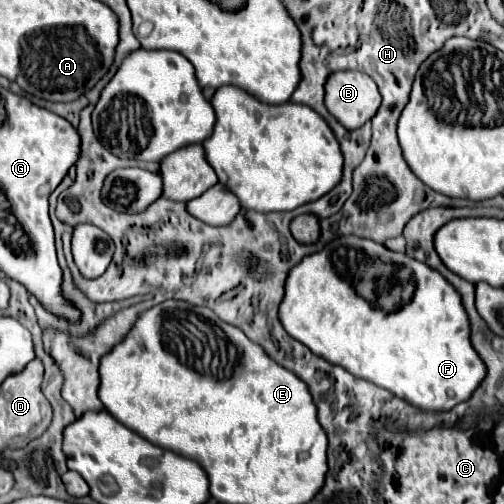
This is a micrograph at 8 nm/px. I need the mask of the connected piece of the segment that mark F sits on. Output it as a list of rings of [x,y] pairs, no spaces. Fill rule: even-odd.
[[[346,235],[346,237],[334,239],[322,251],[304,257],[290,271],[290,275],[286,279],[286,295],[284,295],[284,301],[280,305],[280,321],[282,321],[284,329],[290,333],[290,337],[294,337],[300,343],[304,343],[306,347],[310,347],[316,355],[324,357],[326,361],[330,361],[334,365],[340,365],[340,367],[348,369],[354,377],[372,381],[374,385],[378,385],[382,389],[388,389],[390,393],[394,393],[396,397],[402,397],[404,401],[410,401],[410,405],[414,405],[418,409],[426,409],[426,411],[450,411],[454,405],[458,405],[462,401],[468,401],[470,395],[474,393],[474,389],[478,389],[478,385],[486,377],[486,365],[480,359],[480,355],[476,353],[476,349],[470,345],[470,319],[468,319],[466,309],[462,309],[462,297],[458,297],[456,289],[436,269],[430,269],[426,263],[414,261],[412,257],[406,257],[406,253],[390,251],[384,245],[378,245],[378,243],[370,241],[370,239],[360,239],[356,235]],[[358,259],[372,259],[374,261],[374,273],[364,271],[358,265]]]

